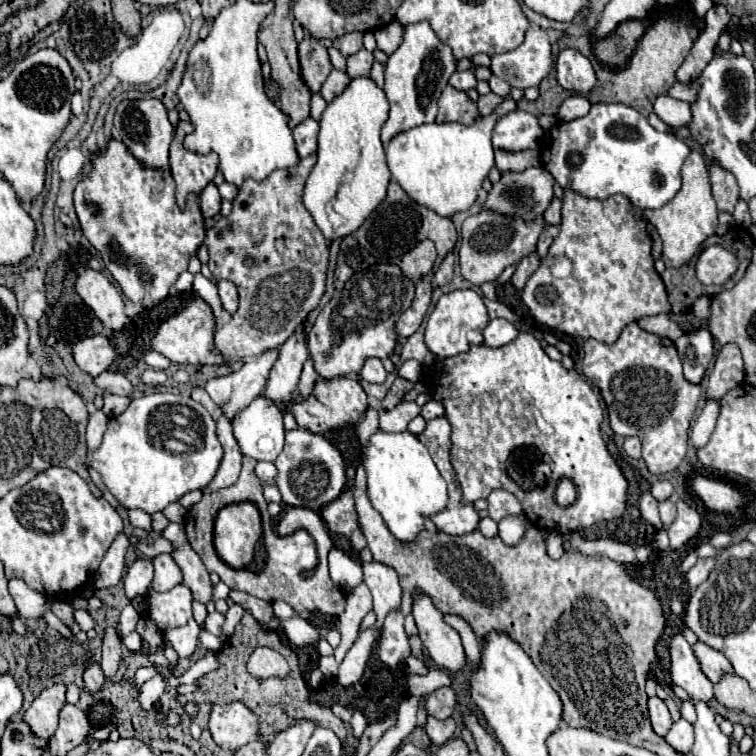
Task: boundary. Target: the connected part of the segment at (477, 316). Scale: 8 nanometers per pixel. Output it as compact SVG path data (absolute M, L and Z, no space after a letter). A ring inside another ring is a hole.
M454 290L448 294L442 294L436 302L432 314L428 316L424 342L432 354L438 358L456 356L460 352L466 352L470 344L482 344L482 330L488 324L488 312L482 302L482 298L474 290Z

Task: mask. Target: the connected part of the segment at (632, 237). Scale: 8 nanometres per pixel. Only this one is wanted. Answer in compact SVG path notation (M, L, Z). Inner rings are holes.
M566 188L560 234L554 238L540 268L526 282L522 300L532 316L548 328L612 344L626 324L642 316L670 312L666 288L654 268L650 250L648 224L636 218L634 206L626 196L614 194L604 200L590 200ZM562 262L570 262L570 272L556 276L552 268Z

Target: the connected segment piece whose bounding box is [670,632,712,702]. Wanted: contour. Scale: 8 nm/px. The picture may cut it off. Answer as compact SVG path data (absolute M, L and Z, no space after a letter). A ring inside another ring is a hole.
M678 632L670 642L670 676L672 682L684 688L692 702L710 702L712 700L712 682L700 672L700 664L696 664L696 656L684 636Z

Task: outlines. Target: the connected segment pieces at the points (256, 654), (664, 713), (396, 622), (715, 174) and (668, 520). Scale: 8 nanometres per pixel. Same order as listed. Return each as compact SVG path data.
M256 648L248 660L248 672L256 678L270 678L288 676L290 668L288 662L272 648Z
M658 696L648 698L648 712L650 712L650 722L652 722L654 732L658 736L666 736L666 732L672 726L672 718L670 718L670 712L668 712L664 700L660 700Z
M390 612L382 628L380 658L384 664L396 666L408 656L410 656L410 644L408 644L408 634L404 630L404 616L402 612Z
M712 164L710 166L710 182L712 182L712 196L718 204L718 210L732 212L734 204L738 200L738 188L736 188L734 176L730 172L722 170L720 166Z
M672 500L660 502L660 518L662 518L664 528L668 528L674 522L674 518L676 518L676 504Z

